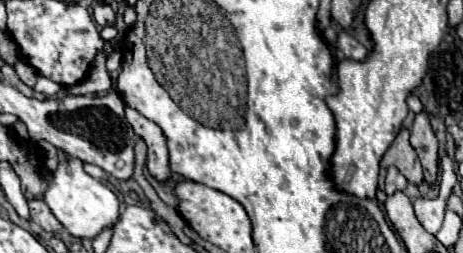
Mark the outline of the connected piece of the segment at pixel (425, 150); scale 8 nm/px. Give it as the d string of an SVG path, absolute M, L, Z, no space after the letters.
M423 109L415 115L413 129L411 129L411 145L419 155L419 161L425 171L425 181L435 185L439 173L439 141L429 121L429 113Z

